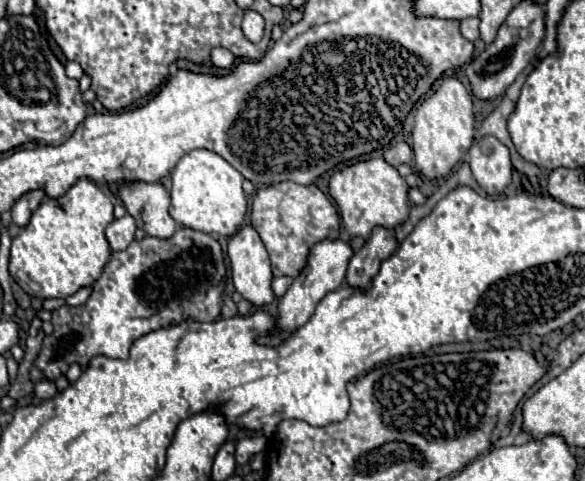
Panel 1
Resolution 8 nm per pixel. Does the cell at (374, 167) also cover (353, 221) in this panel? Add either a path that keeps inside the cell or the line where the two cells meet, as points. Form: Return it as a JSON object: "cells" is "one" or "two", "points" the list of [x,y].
{"cells":"one","points":[[376,180],[366,182],[350,201],[347,219]]}

